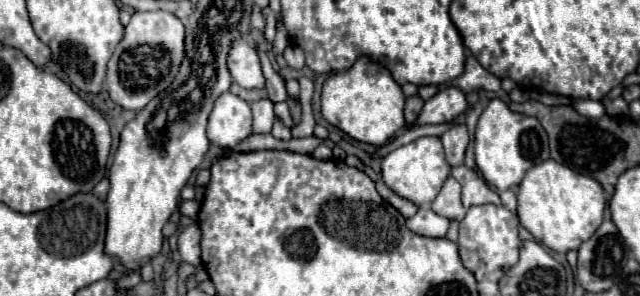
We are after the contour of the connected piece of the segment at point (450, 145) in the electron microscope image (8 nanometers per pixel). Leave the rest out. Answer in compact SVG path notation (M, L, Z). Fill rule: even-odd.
M463 123L451 127L449 131L445 131L441 135L441 143L445 147L445 155L451 167L459 167L463 165L463 157L465 157L465 149L469 145L469 135L467 135L467 127Z

